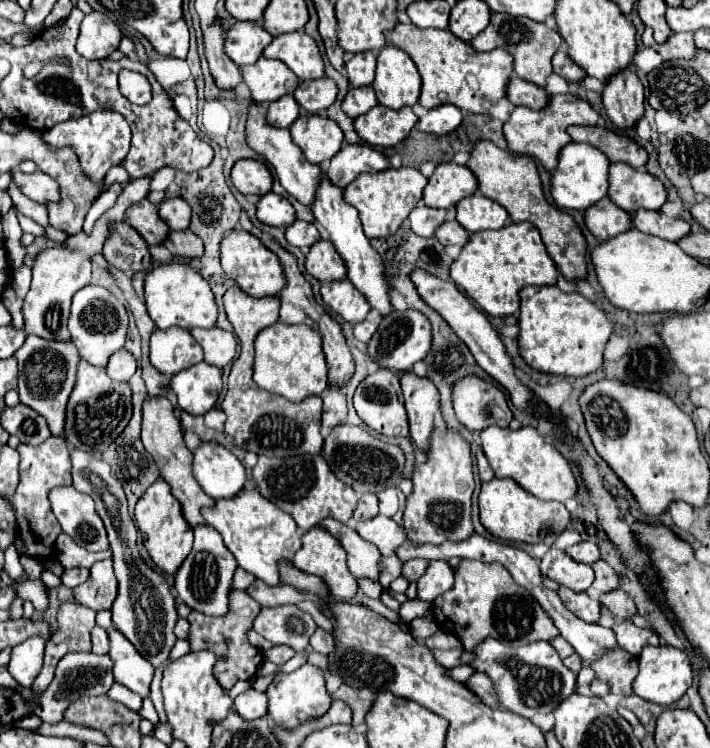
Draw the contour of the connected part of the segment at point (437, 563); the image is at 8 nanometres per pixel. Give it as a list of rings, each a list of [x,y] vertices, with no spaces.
[[[431,560],[427,572],[417,580],[417,598],[433,602],[439,594],[451,590],[453,570],[445,560]]]

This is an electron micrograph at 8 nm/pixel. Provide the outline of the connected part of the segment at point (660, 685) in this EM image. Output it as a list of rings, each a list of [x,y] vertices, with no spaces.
[[[645,646],[641,656],[639,656],[639,674],[633,680],[633,692],[637,696],[641,696],[647,702],[655,702],[655,704],[673,704],[677,702],[689,688],[693,682],[693,672],[691,672],[691,662],[689,656],[673,646]]]

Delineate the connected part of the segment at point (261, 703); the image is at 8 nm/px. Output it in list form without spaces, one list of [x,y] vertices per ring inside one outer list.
[[[249,688],[247,692],[243,692],[235,698],[235,712],[243,720],[261,718],[261,716],[267,714],[267,696],[263,692],[257,692],[257,690]]]

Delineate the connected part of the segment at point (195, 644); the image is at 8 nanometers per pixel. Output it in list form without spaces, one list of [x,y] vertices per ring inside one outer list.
[[[231,590],[231,598],[229,598],[229,612],[223,614],[223,618],[211,618],[207,614],[199,614],[195,610],[191,610],[189,614],[189,644],[191,650],[211,650],[217,656],[215,662],[215,678],[219,680],[219,684],[229,690],[237,680],[253,680],[261,662],[263,662],[263,652],[255,646],[251,646],[247,642],[247,630],[251,628],[255,616],[259,614],[261,606],[243,590]]]

